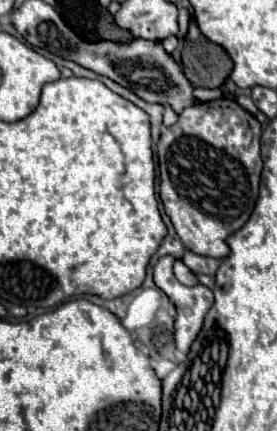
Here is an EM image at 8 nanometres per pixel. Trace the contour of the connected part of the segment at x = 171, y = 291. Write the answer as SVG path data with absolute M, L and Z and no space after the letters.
M162 256L154 266L154 284L170 298L176 308L174 320L174 340L176 348L188 354L190 344L194 342L196 334L202 328L204 316L208 308L214 304L212 290L204 284L198 286L184 286L176 280L172 272L172 256Z

